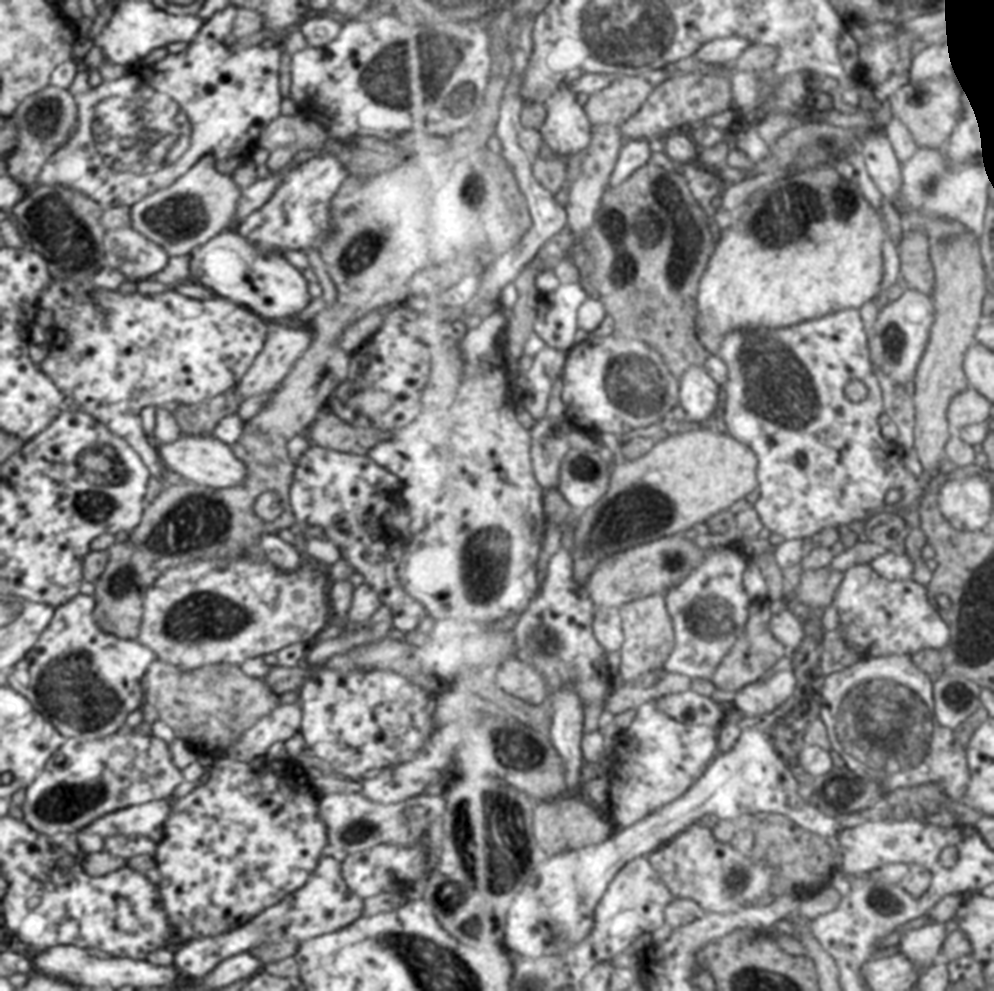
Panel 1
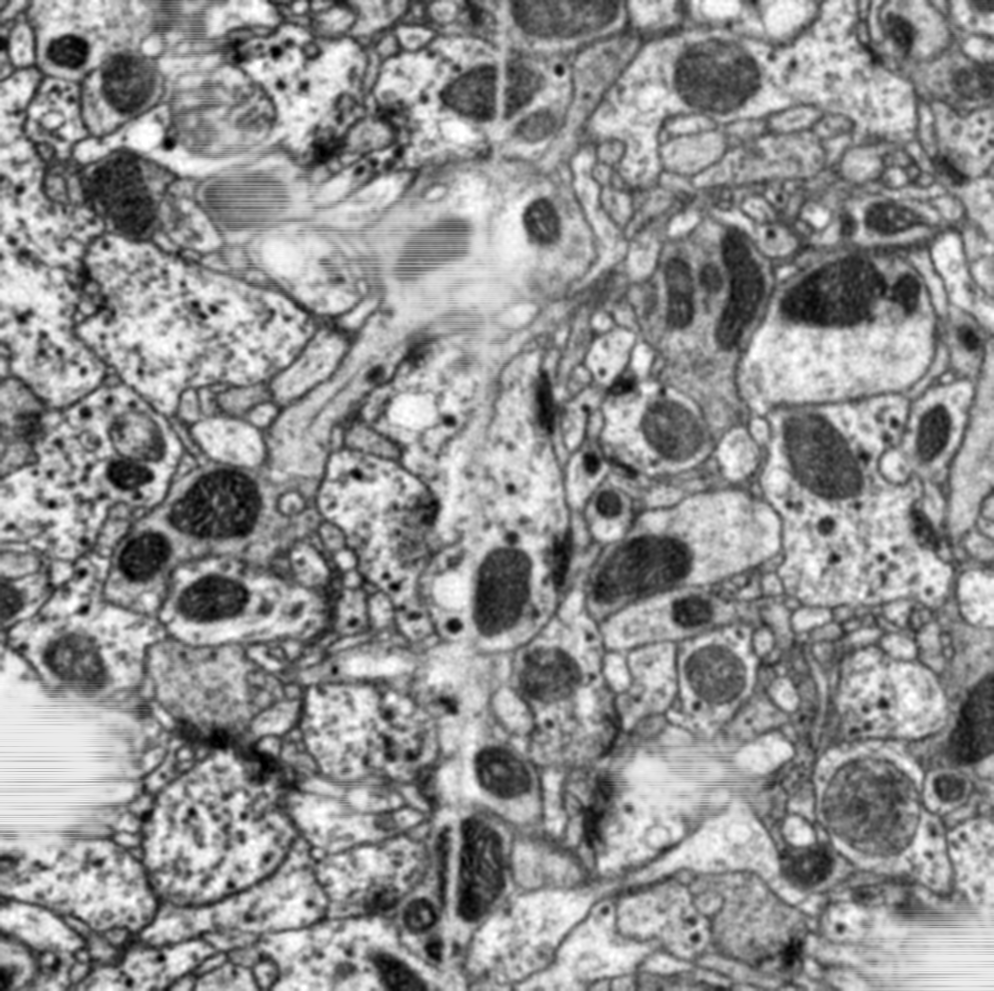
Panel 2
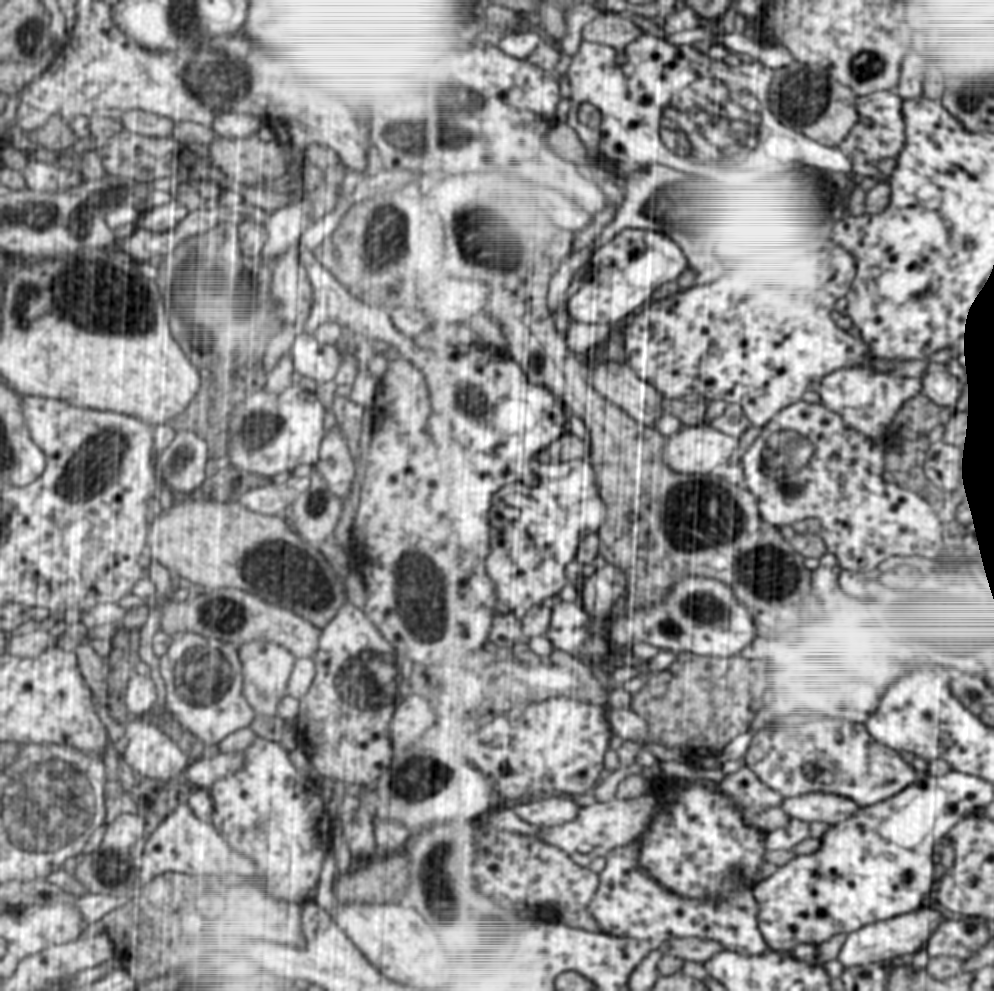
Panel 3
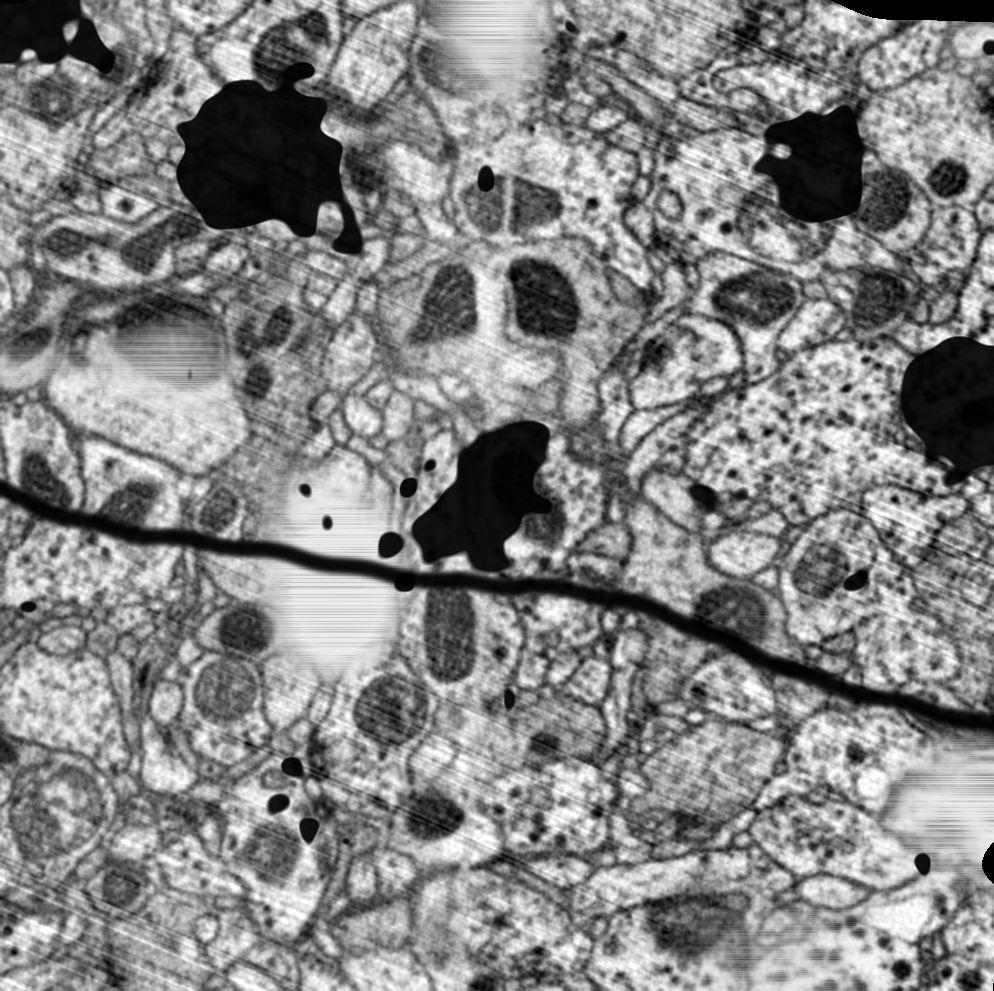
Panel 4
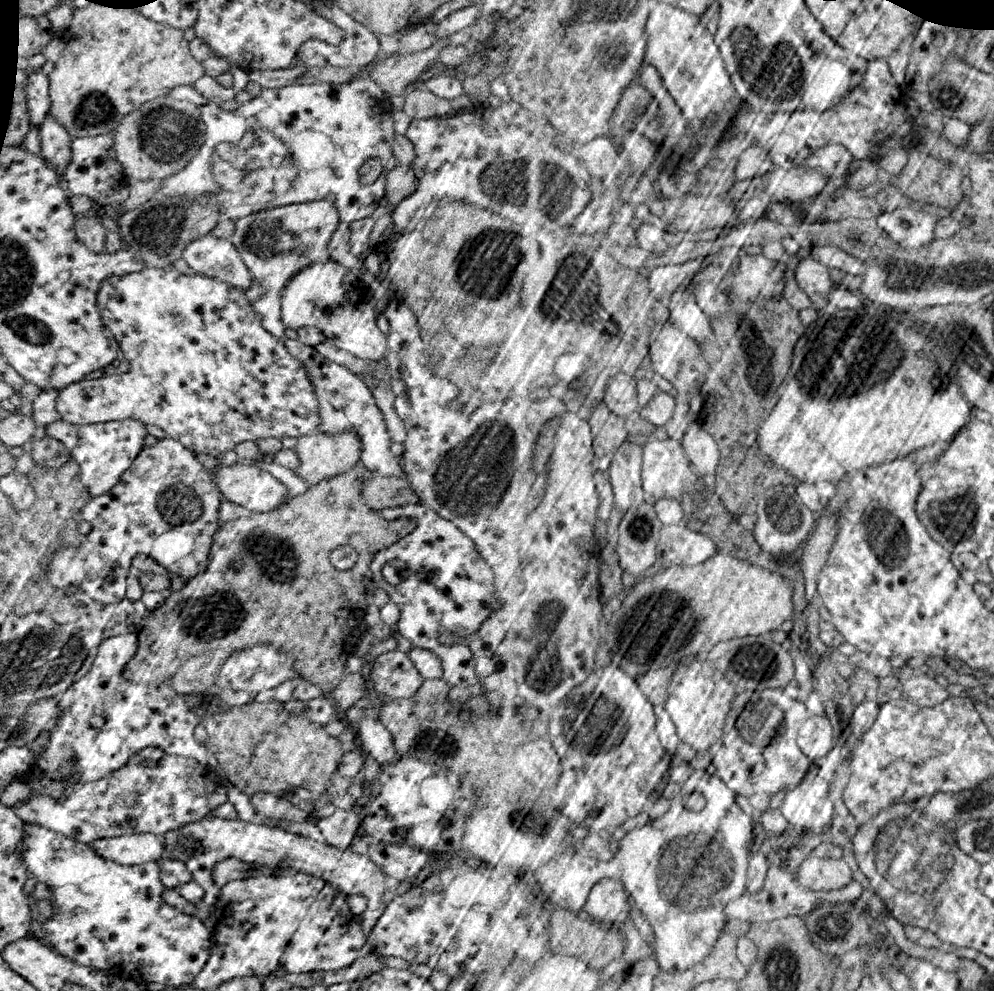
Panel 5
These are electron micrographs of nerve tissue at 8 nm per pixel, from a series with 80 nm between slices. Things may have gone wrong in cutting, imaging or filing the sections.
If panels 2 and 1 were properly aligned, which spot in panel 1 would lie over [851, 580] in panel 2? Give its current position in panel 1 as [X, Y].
[831, 505]

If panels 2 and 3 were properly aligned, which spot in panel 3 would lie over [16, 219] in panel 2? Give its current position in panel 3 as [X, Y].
[912, 234]

